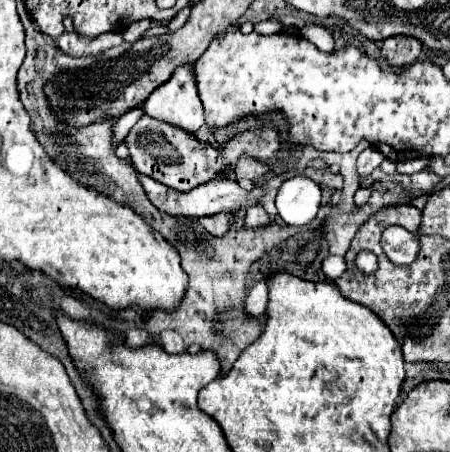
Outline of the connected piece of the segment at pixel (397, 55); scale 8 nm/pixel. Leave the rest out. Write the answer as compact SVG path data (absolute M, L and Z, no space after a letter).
M391 36L383 42L381 48L381 56L391 64L391 66L409 66L413 64L419 54L421 54L421 40L413 38L413 36Z

